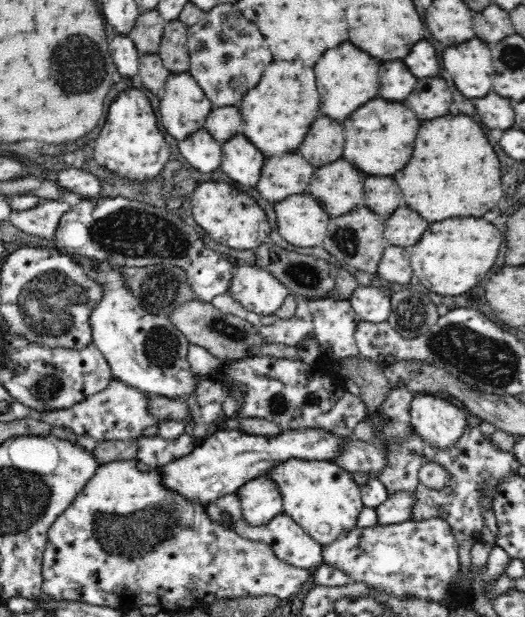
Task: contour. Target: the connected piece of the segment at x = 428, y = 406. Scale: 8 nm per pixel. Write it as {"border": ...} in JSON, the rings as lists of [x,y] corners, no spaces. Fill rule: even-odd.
{"border":[[[415,393],[409,407],[413,431],[437,448],[451,448],[463,436],[467,427],[466,415],[459,407],[433,394]]]}

